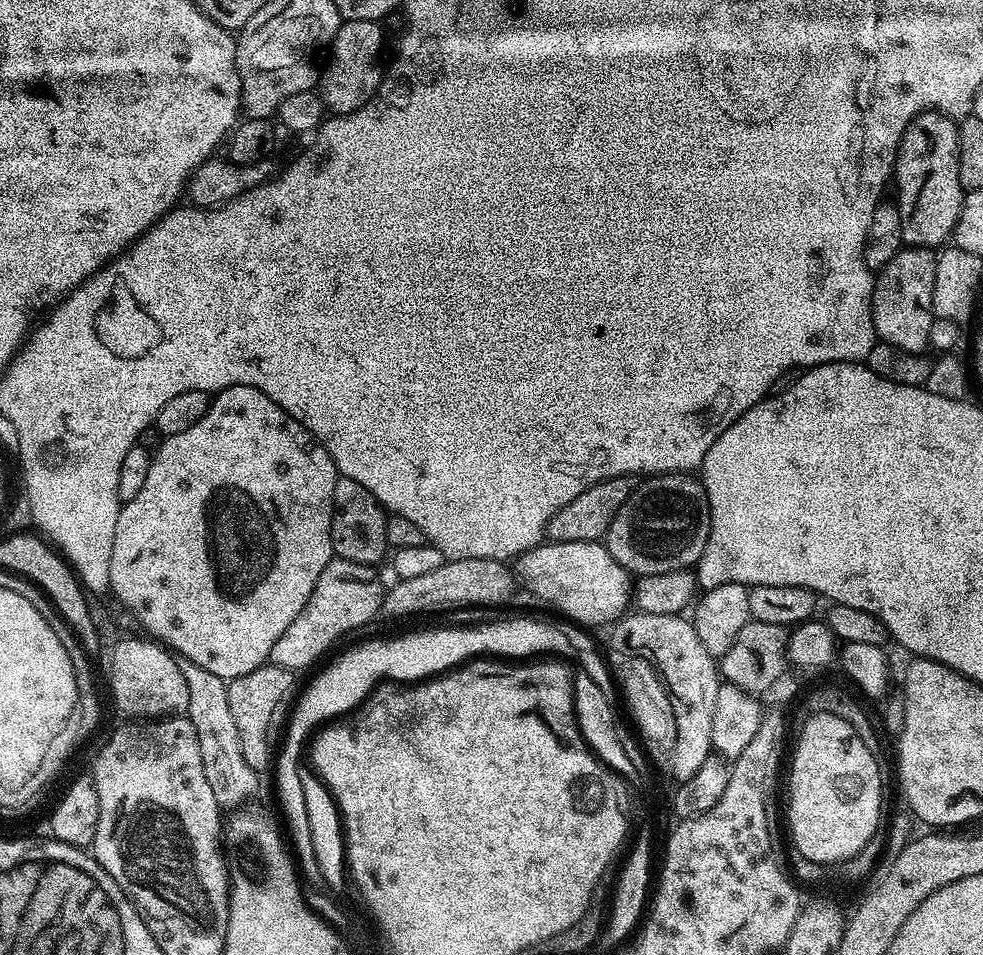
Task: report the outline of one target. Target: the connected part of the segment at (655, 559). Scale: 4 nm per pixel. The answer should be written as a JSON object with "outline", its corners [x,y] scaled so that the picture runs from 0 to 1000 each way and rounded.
{"outline":[[[675,494],[671,498],[652,502],[644,510],[641,521],[629,534],[625,547],[621,547],[616,562],[619,579],[644,604],[654,605],[665,601],[678,601],[682,597],[694,597],[711,592],[712,582],[718,576],[722,559],[722,530],[715,506],[707,497],[695,494]]]}

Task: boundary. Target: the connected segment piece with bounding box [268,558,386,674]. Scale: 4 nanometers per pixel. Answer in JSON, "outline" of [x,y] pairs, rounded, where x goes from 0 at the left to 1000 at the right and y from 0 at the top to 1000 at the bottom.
{"outline":[[[339,584],[328,597],[328,605],[319,614],[307,643],[291,655],[287,668],[279,672],[279,681],[275,681],[273,691],[294,704],[304,705],[304,699],[313,699],[320,691],[329,692],[334,677],[341,670],[349,668],[353,662],[374,653],[383,644],[388,644],[391,635],[392,613],[387,613],[383,604],[384,596],[377,591],[365,591],[355,586]]]}

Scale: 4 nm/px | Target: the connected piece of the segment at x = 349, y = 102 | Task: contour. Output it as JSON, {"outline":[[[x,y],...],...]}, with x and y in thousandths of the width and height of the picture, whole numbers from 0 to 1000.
{"outline":[[[350,21],[344,36],[338,41],[336,55],[338,60],[334,68],[329,68],[323,80],[323,99],[335,118],[351,121],[376,107],[376,103],[385,94],[389,83],[389,67],[387,71],[387,53],[391,50],[391,34],[388,26],[380,21]]]}

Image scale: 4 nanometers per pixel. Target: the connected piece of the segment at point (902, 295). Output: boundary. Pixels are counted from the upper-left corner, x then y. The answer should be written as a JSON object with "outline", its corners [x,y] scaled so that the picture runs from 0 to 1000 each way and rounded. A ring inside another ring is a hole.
{"outline":[[[921,258],[900,281],[894,282],[887,303],[887,332],[891,351],[898,359],[920,369],[939,370],[945,363],[952,270],[947,260]]]}

